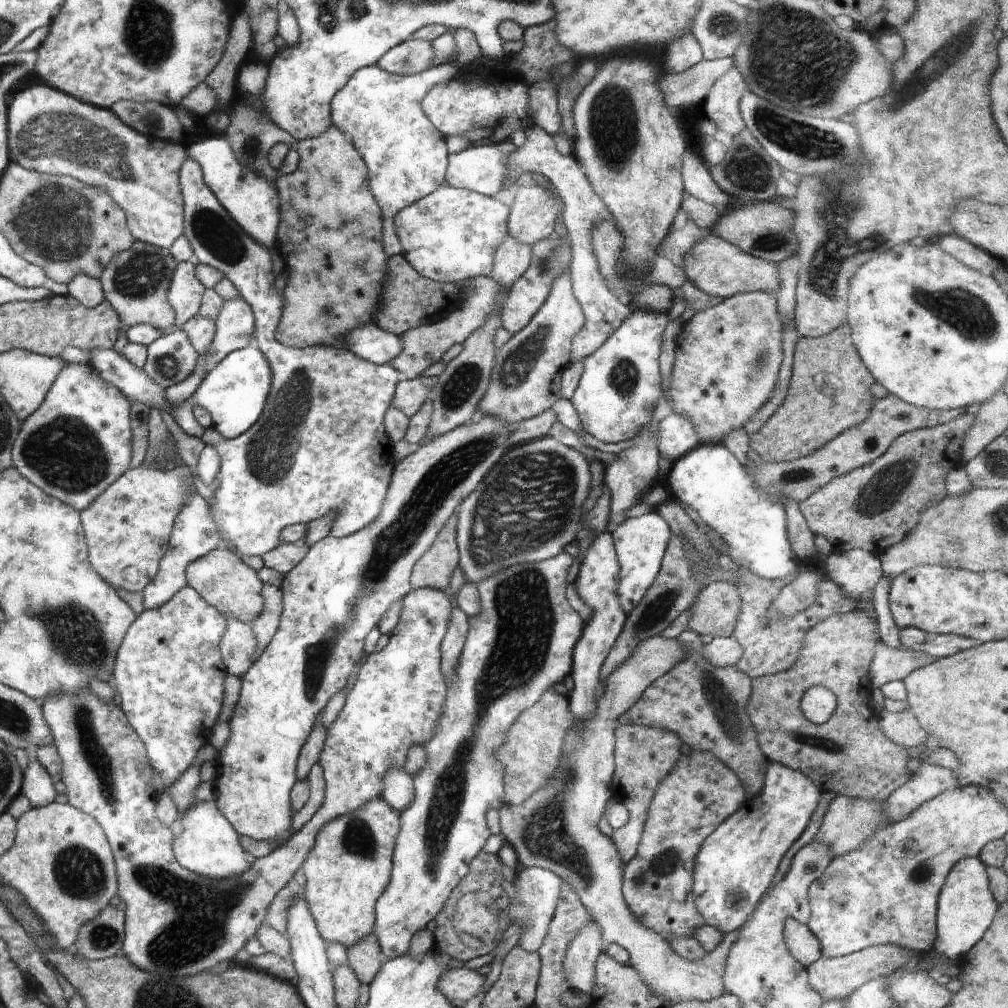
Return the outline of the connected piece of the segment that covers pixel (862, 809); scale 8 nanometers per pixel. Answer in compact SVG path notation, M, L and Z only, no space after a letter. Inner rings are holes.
M834 795L825 808L823 819L814 839L831 848L833 858L846 854L862 843L880 827L887 825L881 816L883 815L883 802L872 803L862 799L853 799L844 795Z

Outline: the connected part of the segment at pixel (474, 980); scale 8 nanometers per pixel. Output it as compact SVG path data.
M461 967L446 973L437 983L437 989L451 1001L468 1002L485 990L485 969Z

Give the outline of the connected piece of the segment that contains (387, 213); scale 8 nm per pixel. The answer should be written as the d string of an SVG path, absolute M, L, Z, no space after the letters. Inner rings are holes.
M448 62L423 73L400 76L382 70L378 65L367 66L357 70L331 100L331 121L344 133L366 163L368 182L382 213L382 244L388 256L400 255L403 252L393 225L396 213L434 192L446 182L449 155L446 140L424 114L420 102L435 84L462 76L463 69L459 62Z

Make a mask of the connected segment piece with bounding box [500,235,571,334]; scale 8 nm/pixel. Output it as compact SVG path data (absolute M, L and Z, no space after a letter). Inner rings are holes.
M555 235L531 247L530 266L509 288L509 293L501 306L501 328L506 328L508 332L516 334L530 322L530 319L547 300L554 279L569 266L570 253L570 246L565 245Z

